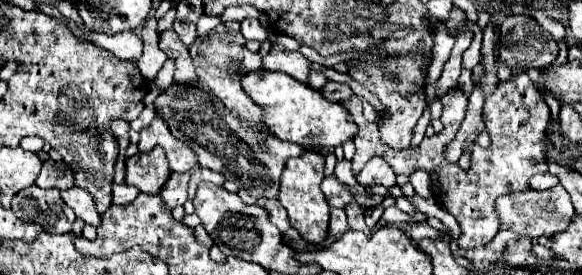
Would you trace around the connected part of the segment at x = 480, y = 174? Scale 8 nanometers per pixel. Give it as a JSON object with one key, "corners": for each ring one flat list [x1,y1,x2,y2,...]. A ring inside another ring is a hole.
{"corners":[[514,75,514,79,504,81,498,85,498,89,486,99,484,105,484,117,486,117,486,129,490,133,492,145,488,148,473,146,471,153,470,171,462,171,458,165,450,165,444,159,444,147,456,137,462,121,464,121,464,107,466,107,466,97,460,89,452,89,444,97,444,113,442,113,442,123,444,131,440,135,426,137,422,145,412,151,396,151,382,141,378,141,378,125,366,121,363,114,362,101,359,97,350,97,348,101,341,104,354,115,354,121,358,125,358,135,354,139,356,145,356,155,352,161,352,171,354,175,360,173,360,169,376,155,382,155,390,167,394,169,396,175,404,173,410,175,414,169,424,169,428,171,432,185,438,189,438,181,442,185,442,203,446,209,456,217,460,223,460,239,458,245,462,249,472,249,478,245,486,245,492,241,492,237,500,231,500,221,496,219,494,203,500,195,512,193,512,191,526,191,528,179,536,173,546,173,546,139,544,131,550,121,550,111,548,105,544,103,540,91,536,85,530,81,528,75]]}

